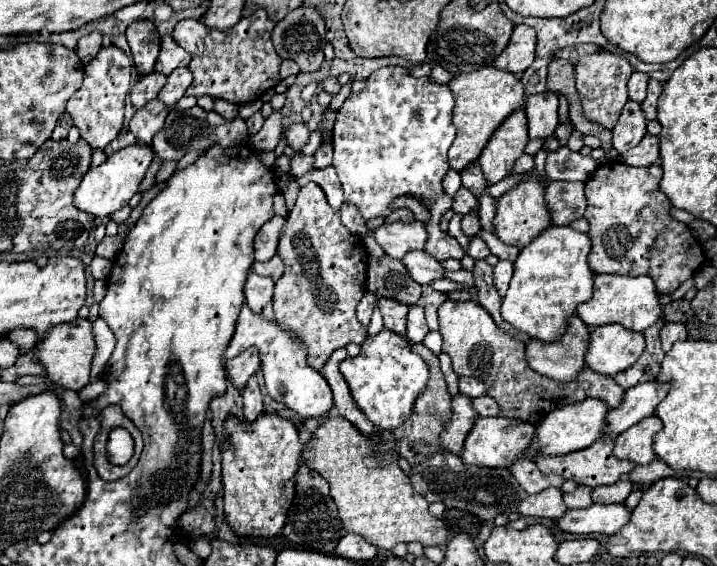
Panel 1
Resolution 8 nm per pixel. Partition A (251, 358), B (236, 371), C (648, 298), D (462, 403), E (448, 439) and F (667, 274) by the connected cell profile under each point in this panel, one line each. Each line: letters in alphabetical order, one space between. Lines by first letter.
A B
C
D E
F

